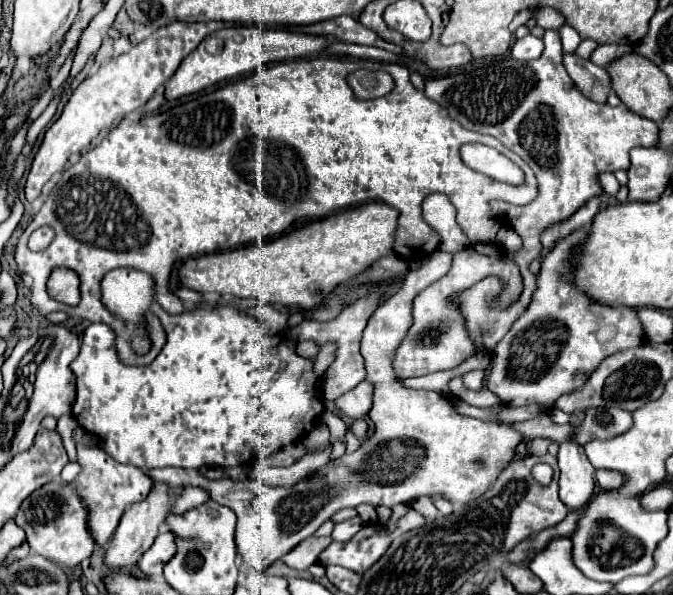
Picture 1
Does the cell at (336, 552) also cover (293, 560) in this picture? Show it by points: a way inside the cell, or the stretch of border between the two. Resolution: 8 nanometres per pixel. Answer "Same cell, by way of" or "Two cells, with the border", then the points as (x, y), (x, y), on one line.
Two cells, with the border (318, 562), (319, 555), (334, 541)

